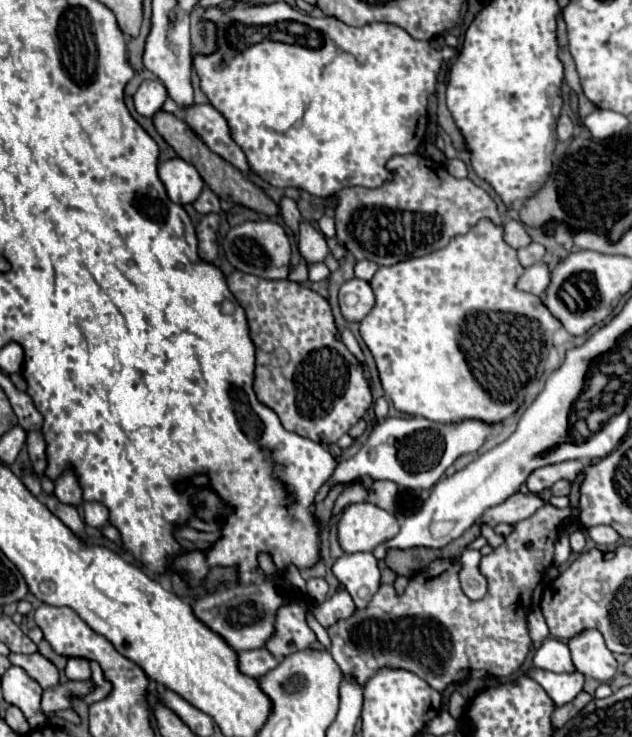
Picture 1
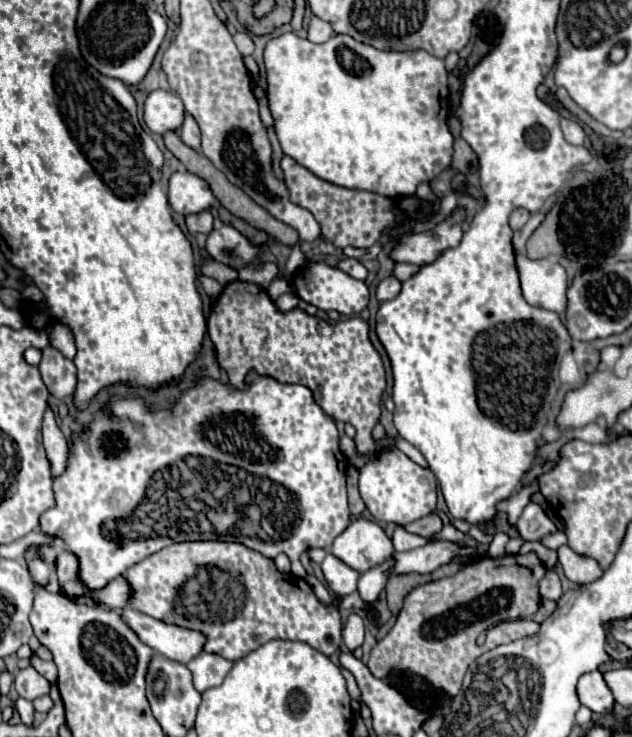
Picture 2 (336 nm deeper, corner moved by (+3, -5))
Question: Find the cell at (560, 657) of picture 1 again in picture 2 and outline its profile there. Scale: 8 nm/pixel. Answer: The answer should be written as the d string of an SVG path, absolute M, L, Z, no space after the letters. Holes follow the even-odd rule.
M601 671L585 673L577 683L577 693L579 693L579 701L585 707L589 707L593 713L599 713L599 715L613 713L615 697L611 689L605 685Z

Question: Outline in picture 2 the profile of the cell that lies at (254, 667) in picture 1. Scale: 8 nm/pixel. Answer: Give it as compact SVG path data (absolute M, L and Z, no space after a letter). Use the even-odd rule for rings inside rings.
M199 653L197 657L193 657L187 667L191 669L193 673L193 683L195 683L195 689L199 693L203 693L205 689L211 689L211 687L217 687L221 685L221 681L225 679L225 675L229 673L229 669L233 667L231 661L223 659L223 657L217 657L213 653Z

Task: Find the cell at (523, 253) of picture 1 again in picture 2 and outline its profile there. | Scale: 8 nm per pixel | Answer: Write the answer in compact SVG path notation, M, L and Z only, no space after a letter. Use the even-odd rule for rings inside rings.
M535 213L533 217L531 217L531 221L523 227L523 229L519 229L519 231L515 231L515 235L513 235L513 247L517 249L517 251L523 251L525 249L525 243L527 243L527 239L531 237L531 233L541 225L541 221L545 219L545 213Z

